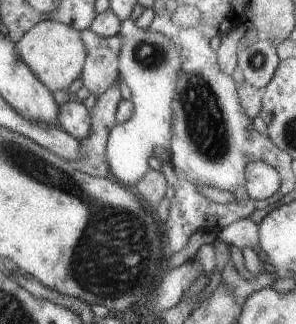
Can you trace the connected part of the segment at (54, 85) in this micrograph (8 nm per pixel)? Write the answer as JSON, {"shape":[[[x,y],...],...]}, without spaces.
{"shape":[[[59,21],[38,22],[16,42],[16,47],[32,73],[52,92],[67,91],[69,85],[80,78],[86,61],[86,46],[82,41],[81,31]]]}

